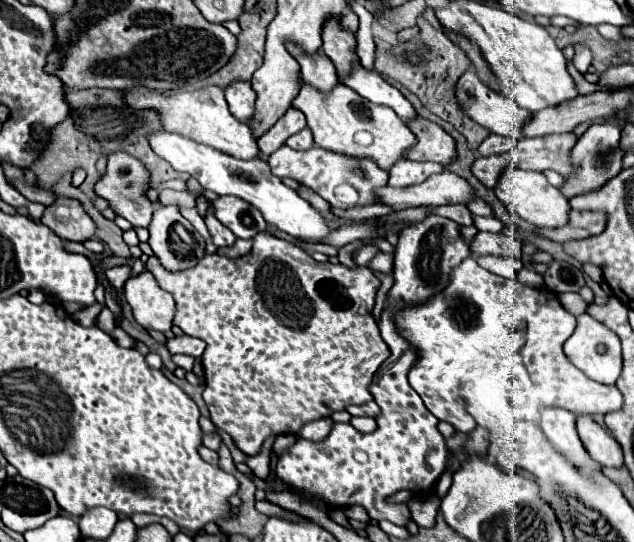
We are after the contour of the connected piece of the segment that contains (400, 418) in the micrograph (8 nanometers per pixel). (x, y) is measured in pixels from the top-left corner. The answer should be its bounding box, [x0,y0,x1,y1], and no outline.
[275,314,447,526]

